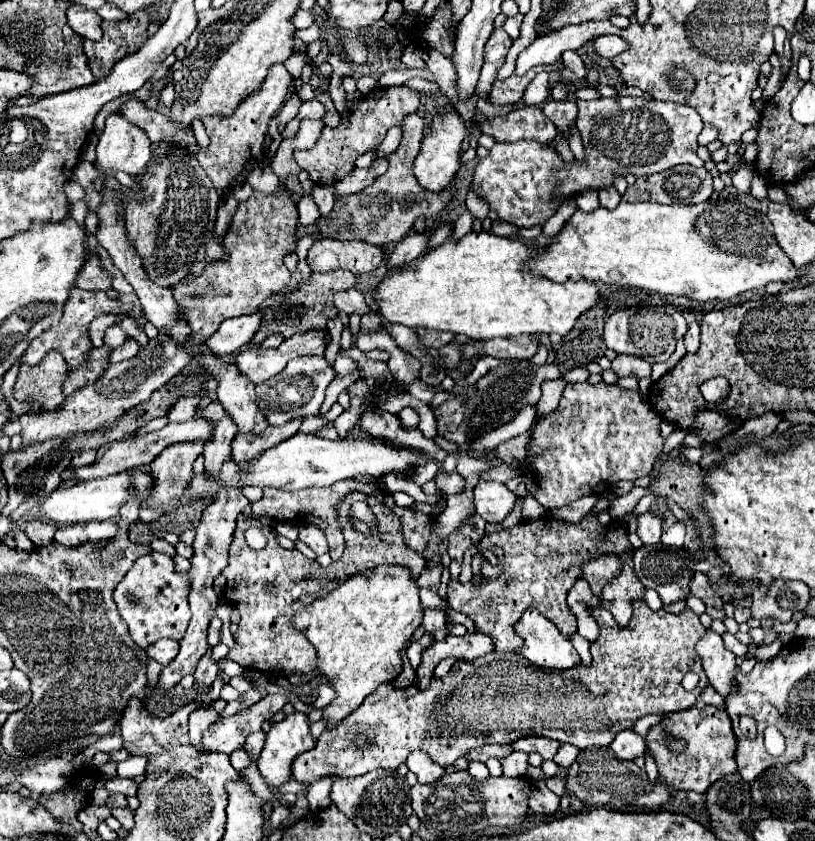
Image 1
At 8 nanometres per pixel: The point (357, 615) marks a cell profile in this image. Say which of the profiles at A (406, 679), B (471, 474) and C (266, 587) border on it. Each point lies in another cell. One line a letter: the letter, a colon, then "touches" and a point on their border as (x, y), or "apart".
A: touches (401, 660)
B: apart
C: touches (330, 592)

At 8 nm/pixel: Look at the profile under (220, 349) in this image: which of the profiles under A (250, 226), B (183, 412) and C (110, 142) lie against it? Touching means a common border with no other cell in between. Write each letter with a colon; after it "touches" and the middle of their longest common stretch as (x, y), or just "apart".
A: touches (232, 317)
B: apart
C: apart

